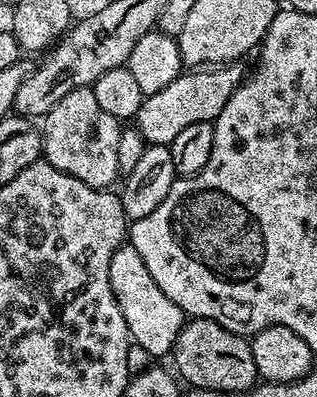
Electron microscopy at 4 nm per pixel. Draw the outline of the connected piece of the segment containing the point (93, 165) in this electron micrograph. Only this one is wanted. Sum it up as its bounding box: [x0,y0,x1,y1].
[41,87,122,189]

